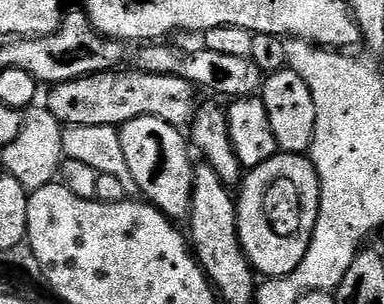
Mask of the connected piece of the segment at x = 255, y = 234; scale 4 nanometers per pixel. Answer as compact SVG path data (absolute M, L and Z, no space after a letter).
M280 152L250 171L239 192L239 239L251 267L267 280L291 274L309 252L319 215L319 177L310 157Z

